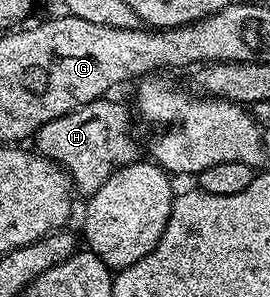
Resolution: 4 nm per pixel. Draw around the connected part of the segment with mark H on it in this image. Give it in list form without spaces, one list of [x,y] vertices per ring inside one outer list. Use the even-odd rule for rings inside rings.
[[[99,99],[88,103],[79,109],[73,109],[68,115],[60,115],[60,119],[52,119],[52,123],[44,123],[40,131],[34,134],[32,145],[37,152],[55,161],[61,169],[66,171],[70,177],[73,188],[78,189],[83,195],[89,195],[100,191],[104,179],[108,179],[117,169],[125,165],[131,165],[133,161],[139,160],[138,145],[130,134],[130,113],[118,101],[111,99]]]

